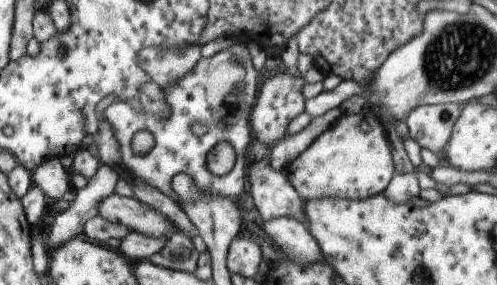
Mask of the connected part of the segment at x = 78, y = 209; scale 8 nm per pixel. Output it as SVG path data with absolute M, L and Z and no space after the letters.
M101 163L96 175L88 180L84 188L75 192L72 206L56 215L48 235L53 250L70 239L84 236L84 225L100 215L101 202L114 194L119 178L114 167Z

